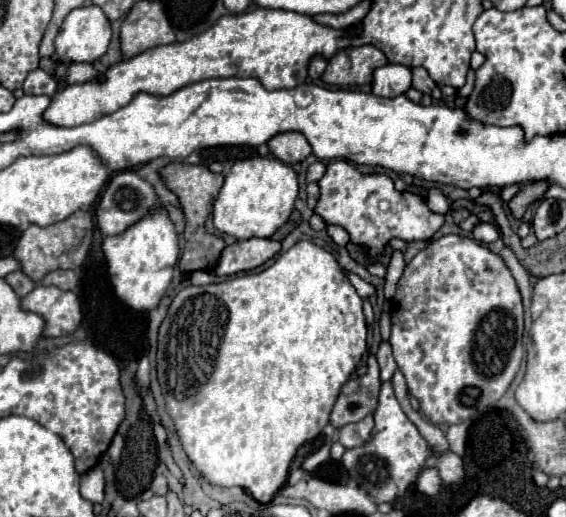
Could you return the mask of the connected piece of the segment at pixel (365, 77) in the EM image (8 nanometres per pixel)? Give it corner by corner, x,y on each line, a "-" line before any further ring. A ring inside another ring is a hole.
348,46
336,52
320,76
322,82
341,88
364,85
372,80
372,72
378,66
384,66
384,54
372,46

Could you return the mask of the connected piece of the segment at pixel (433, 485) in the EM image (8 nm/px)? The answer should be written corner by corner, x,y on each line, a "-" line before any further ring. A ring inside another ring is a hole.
434,468
422,470
420,478
418,478
418,490
420,492
440,492
440,476

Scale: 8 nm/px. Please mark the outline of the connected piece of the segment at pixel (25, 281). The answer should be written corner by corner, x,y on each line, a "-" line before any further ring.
12,272
12,274
8,274
4,280
12,286
12,290
14,290
20,298
26,296
26,294
36,286
24,272

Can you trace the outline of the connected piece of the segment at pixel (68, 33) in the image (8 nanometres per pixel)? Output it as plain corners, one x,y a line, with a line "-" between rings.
82,6
66,16
62,30
56,36
56,52
50,58
56,64
78,64
78,62
92,64
94,60
106,54
110,38
112,38
112,30
104,12
98,6

